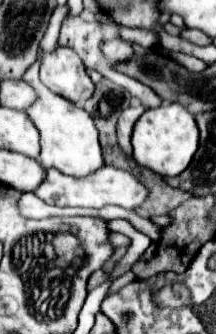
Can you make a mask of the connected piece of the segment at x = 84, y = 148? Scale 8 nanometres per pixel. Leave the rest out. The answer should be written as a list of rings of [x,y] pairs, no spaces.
[[[40,60],[38,64],[32,64],[32,68],[28,68],[28,72],[24,74],[24,80],[38,92],[36,104],[32,104],[30,110],[26,110],[26,114],[30,114],[32,122],[40,130],[42,152],[40,152],[38,162],[44,168],[56,168],[62,174],[70,174],[76,178],[96,172],[100,166],[104,166],[104,156],[102,156],[102,146],[98,140],[98,128],[92,116],[86,110],[68,102],[66,98],[54,94],[50,88],[46,88],[40,80],[38,70],[40,70]]]

